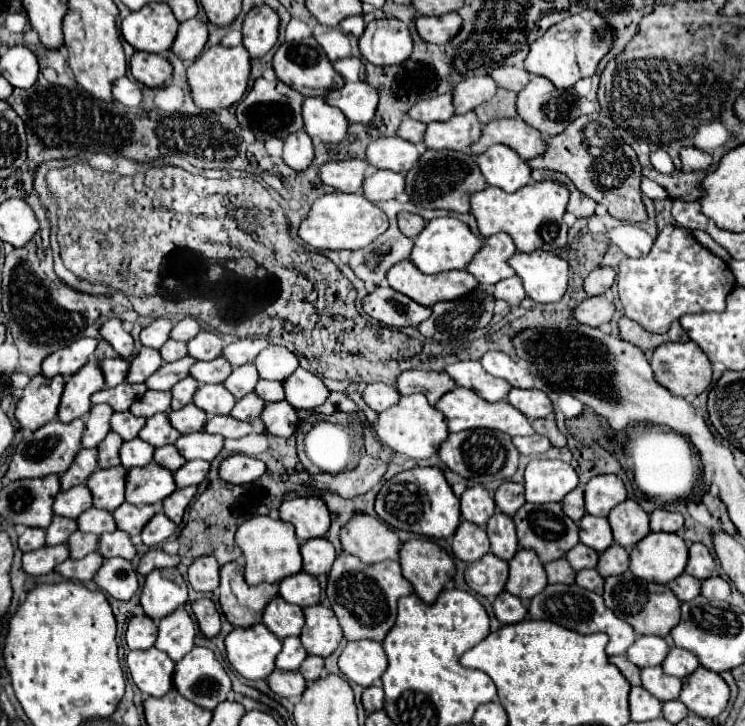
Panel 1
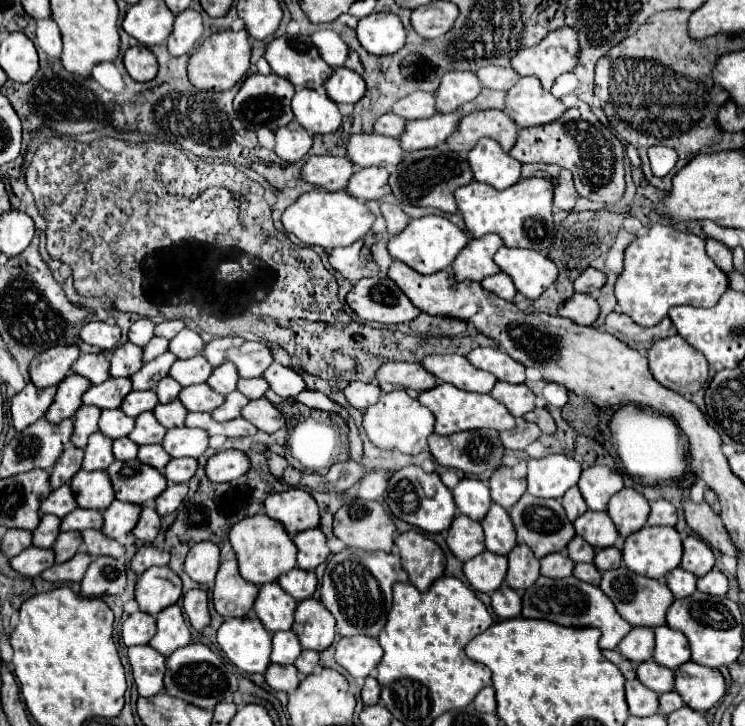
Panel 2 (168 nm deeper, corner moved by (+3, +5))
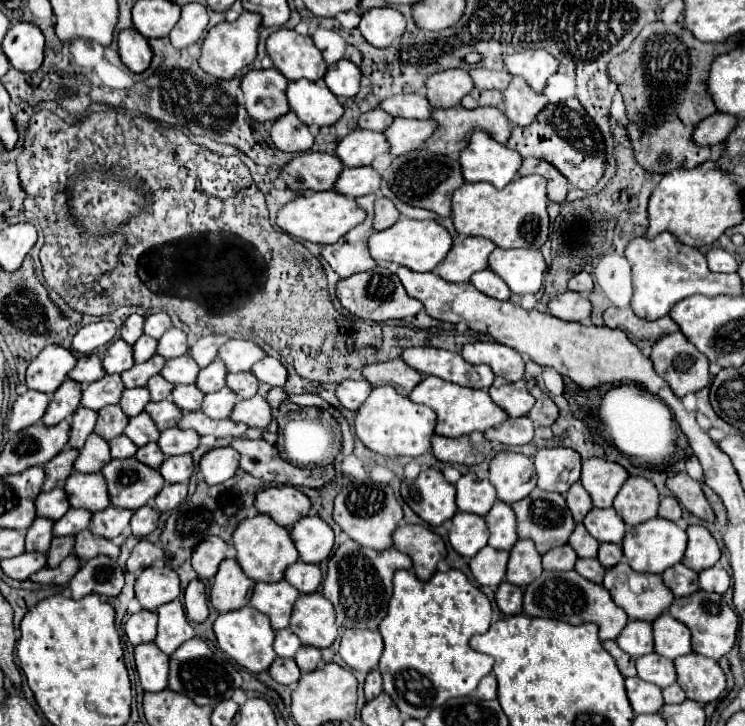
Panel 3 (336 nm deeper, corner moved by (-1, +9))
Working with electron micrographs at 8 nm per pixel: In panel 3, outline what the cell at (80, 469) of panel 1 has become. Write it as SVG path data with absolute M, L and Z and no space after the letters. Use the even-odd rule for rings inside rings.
M66 446L58 456L54 456L46 466L46 482L44 482L44 492L56 488L58 482L66 482L66 478L74 470L74 460L78 458L78 450Z

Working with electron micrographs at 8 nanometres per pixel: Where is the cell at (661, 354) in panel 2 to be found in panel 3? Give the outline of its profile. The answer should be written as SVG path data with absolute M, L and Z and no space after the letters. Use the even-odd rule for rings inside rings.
M682 332L662 336L652 346L650 358L658 376L670 384L678 398L684 398L688 392L698 392L710 382L708 358Z

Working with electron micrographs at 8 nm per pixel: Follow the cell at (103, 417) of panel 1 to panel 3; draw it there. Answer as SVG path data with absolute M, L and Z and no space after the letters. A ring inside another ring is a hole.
M80 406L76 412L74 412L74 418L72 418L72 430L70 430L70 446L72 448L82 448L88 434L94 430L94 424L96 424L96 418L98 414L94 410L88 410L84 406Z

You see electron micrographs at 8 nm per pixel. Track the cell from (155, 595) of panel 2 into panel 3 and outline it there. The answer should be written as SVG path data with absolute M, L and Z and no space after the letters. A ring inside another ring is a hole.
M164 564L144 568L136 578L134 590L144 610L156 610L162 604L176 600L182 592L178 574Z

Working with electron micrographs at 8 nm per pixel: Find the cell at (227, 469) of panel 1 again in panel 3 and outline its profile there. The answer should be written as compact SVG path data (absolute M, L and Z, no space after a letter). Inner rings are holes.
M214 448L206 452L200 460L200 472L204 476L206 484L220 484L224 480L230 480L234 472L238 470L240 454L234 448Z

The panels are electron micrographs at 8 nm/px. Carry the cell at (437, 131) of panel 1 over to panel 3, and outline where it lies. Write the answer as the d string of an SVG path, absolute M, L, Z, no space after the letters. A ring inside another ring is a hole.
M394 118L392 126L386 128L384 136L390 142L390 154L402 156L416 148L420 148L434 132L438 124L434 118L426 120L410 120L410 118Z

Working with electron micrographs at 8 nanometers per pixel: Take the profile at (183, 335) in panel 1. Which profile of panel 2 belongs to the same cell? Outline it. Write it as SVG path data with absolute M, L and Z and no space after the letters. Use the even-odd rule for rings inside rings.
M164 320L160 324L156 324L154 328L154 336L162 336L162 338L174 338L180 330L184 328L184 322L182 320Z

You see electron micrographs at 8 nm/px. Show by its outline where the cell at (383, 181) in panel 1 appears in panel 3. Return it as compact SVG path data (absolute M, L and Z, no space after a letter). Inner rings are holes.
M372 166L360 168L344 168L336 180L336 192L358 198L366 194L378 194L382 184L382 176Z

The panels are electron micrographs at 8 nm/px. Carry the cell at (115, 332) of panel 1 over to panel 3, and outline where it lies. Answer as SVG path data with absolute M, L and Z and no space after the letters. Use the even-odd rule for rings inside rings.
M100 320L96 324L82 326L72 340L72 350L82 352L82 354L90 354L90 352L106 346L108 342L112 342L116 332L118 332L118 328L112 320Z

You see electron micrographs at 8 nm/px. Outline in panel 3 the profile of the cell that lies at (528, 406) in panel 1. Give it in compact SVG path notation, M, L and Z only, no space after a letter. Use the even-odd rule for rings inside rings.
M496 378L494 384L490 386L490 396L512 418L526 416L536 402L534 396L530 394L530 388L528 388L526 380L510 382L510 380L504 380L504 378Z

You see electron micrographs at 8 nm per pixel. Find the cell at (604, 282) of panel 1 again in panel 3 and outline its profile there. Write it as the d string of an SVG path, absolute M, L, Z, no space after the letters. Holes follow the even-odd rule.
M582 270L580 274L576 274L574 278L570 278L568 282L568 288L574 290L574 292L580 292L580 294L590 294L592 288L594 288L594 280L592 280L592 274L588 270Z

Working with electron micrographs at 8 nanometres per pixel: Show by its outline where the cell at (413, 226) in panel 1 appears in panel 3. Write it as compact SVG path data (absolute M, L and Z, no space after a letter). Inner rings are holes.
M378 196L376 198L374 212L376 212L376 218L374 218L374 228L376 230L386 230L392 224L396 224L398 218L400 218L400 212L394 206L394 202L388 200L388 198L384 198L384 196Z

